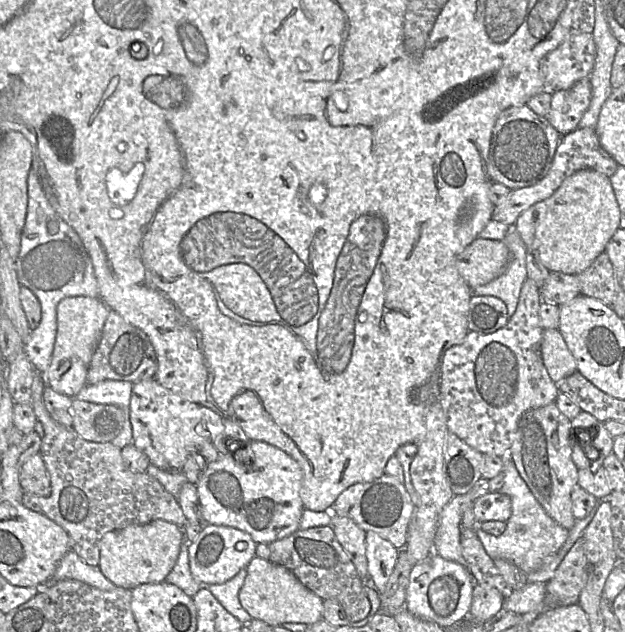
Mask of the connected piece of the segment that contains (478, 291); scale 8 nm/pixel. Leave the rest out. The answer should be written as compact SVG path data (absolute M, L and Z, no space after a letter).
M514 225L509 227L509 231L507 232L504 238L503 243L506 245L509 251L509 261L504 272L489 283L478 286L477 288L473 289L472 295L493 296L500 299L506 305L507 315L509 319L516 310L521 287L527 279L525 265L527 249Z

